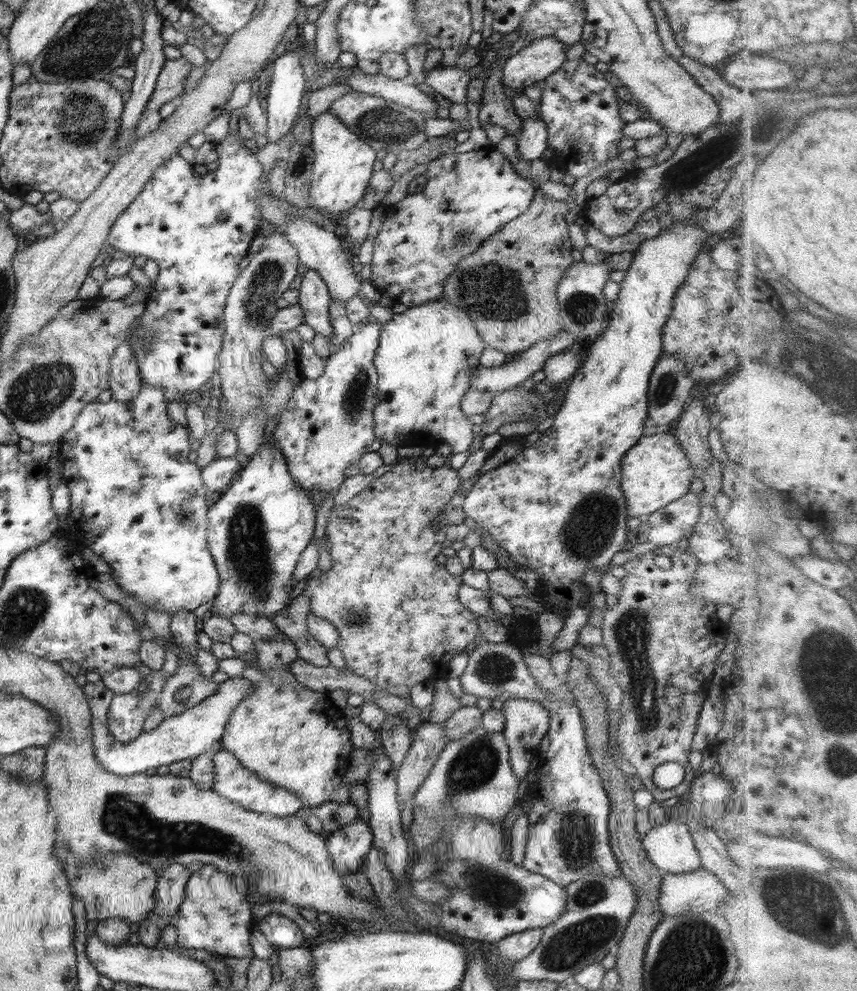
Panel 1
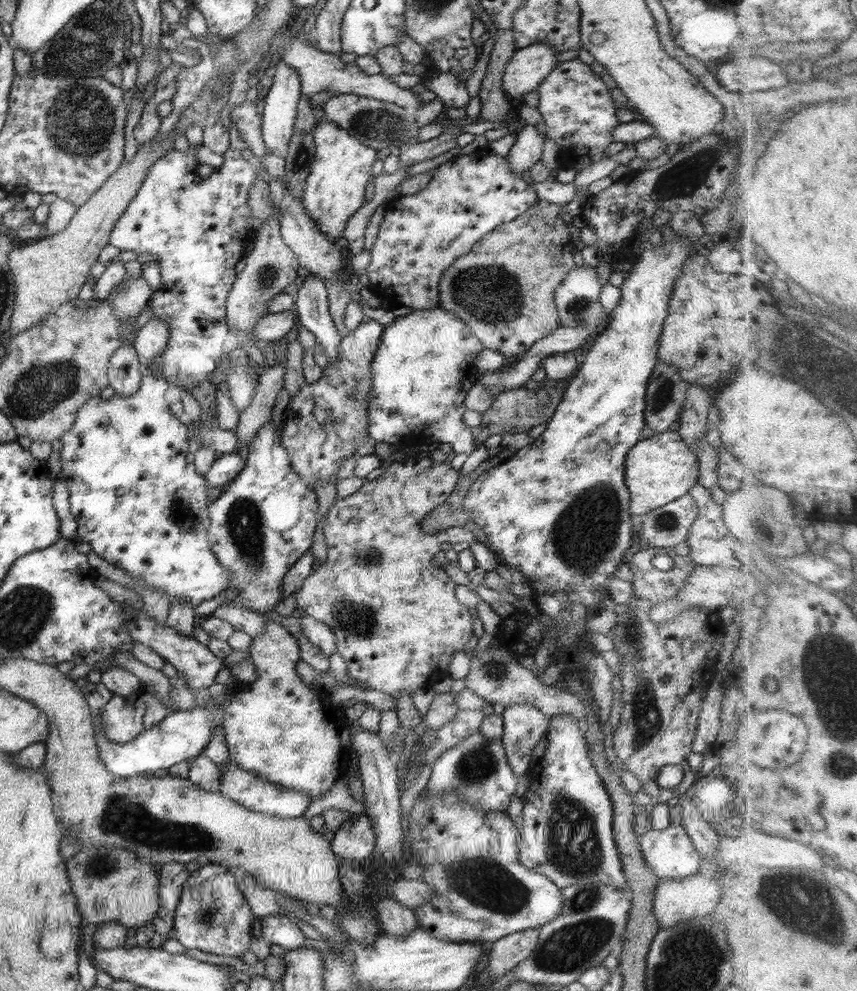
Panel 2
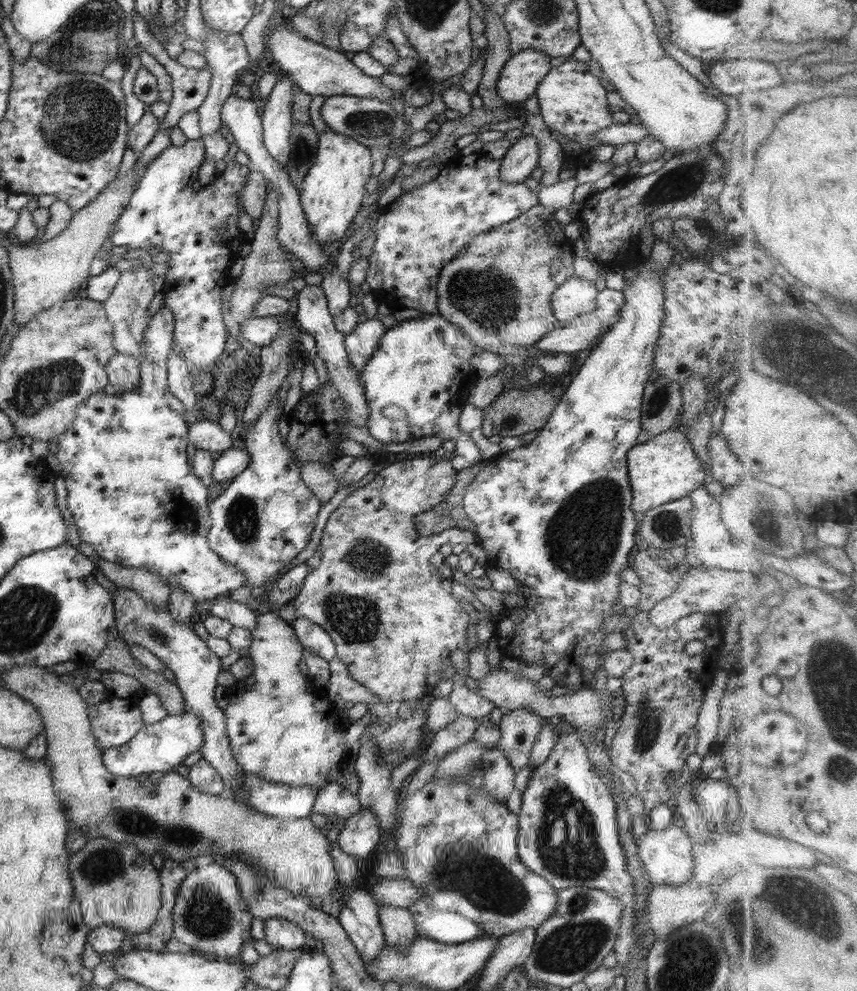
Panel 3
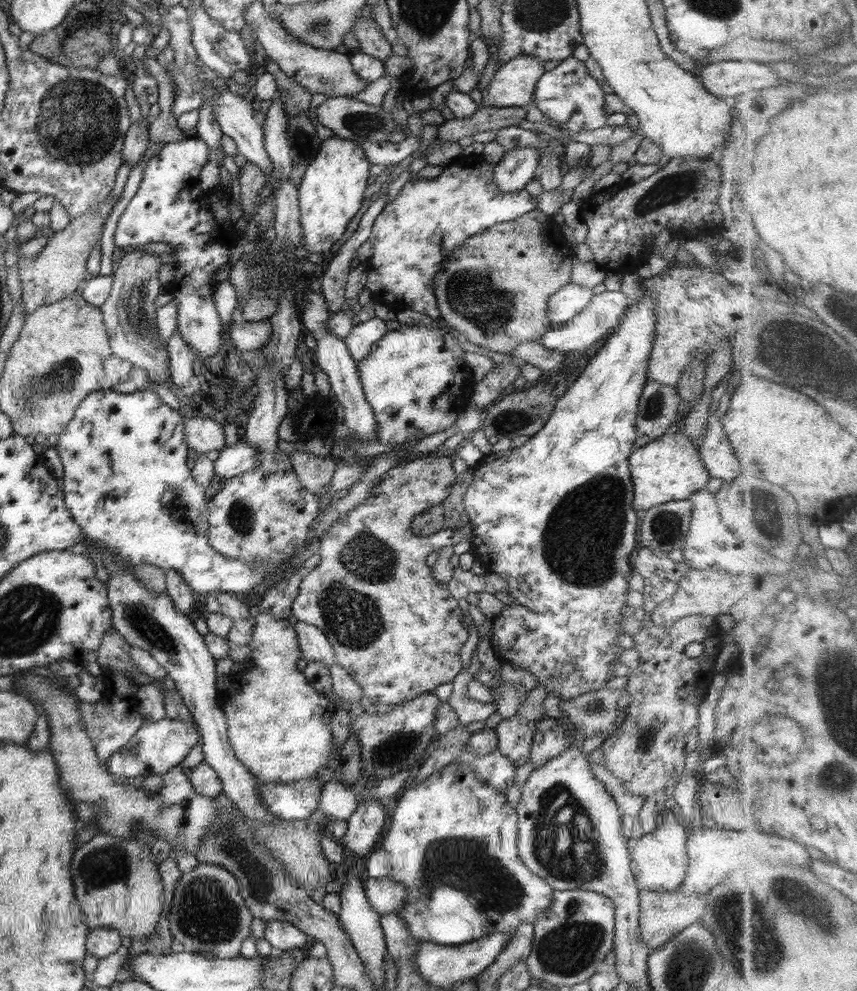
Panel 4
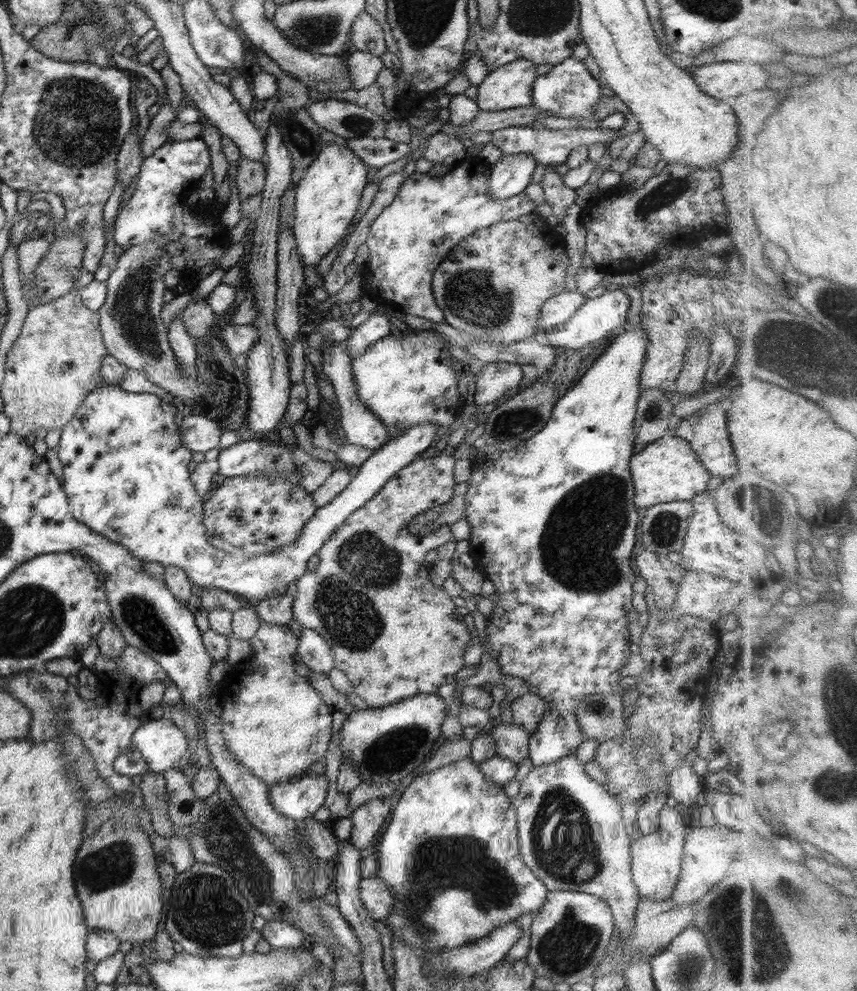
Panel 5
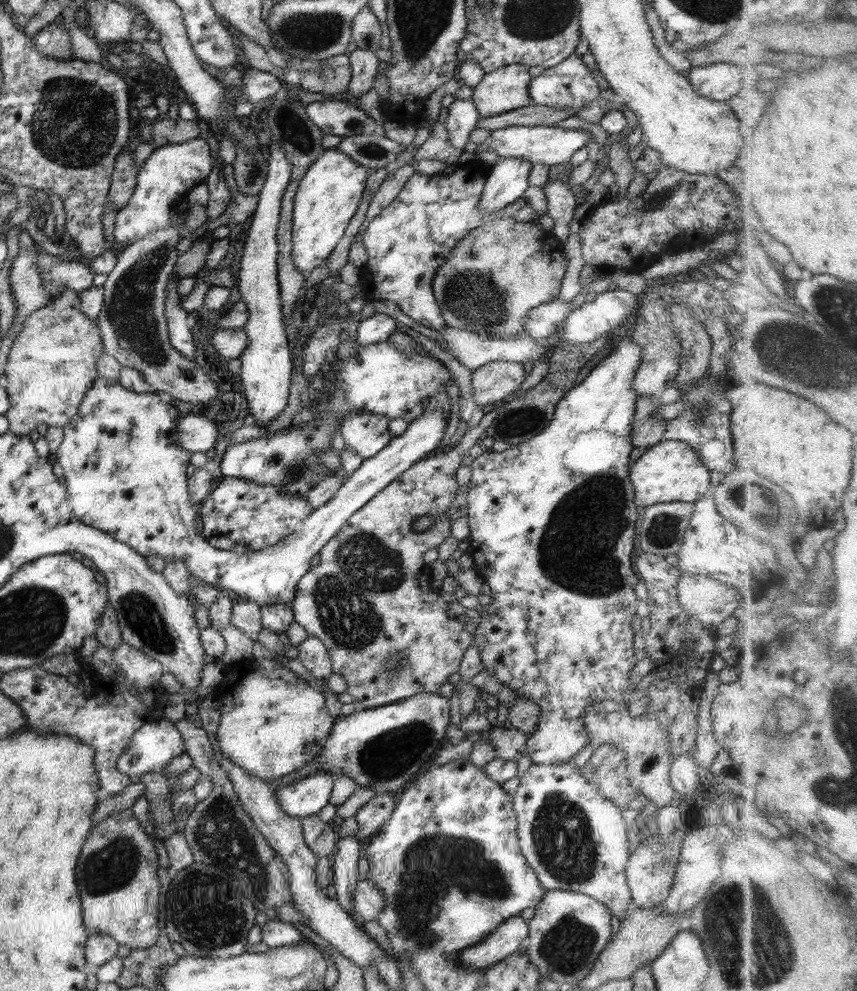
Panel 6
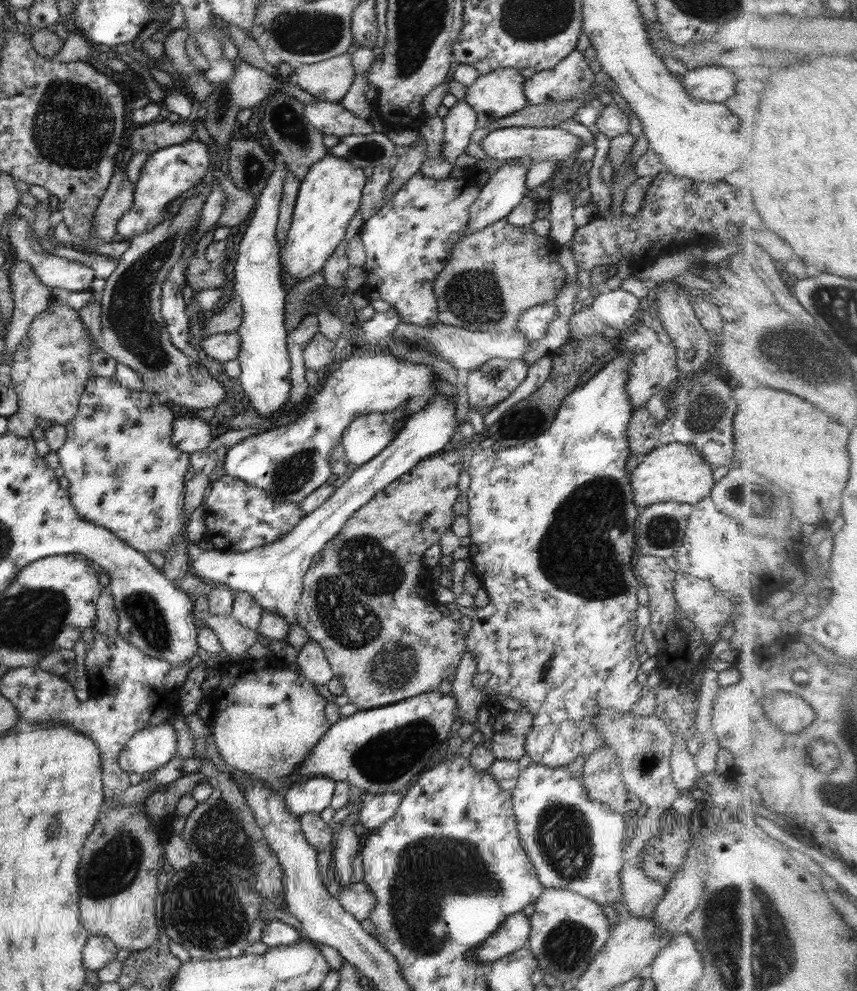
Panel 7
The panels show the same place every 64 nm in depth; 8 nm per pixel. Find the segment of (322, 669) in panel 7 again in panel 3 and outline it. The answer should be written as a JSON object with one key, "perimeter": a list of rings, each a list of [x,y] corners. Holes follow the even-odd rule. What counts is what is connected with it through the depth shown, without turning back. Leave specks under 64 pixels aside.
{"perimeter":[[[297,616],[291,625],[302,648],[306,648],[308,652],[312,652],[316,656],[322,656],[328,662],[337,658],[334,640],[330,638],[330,634],[322,626],[318,626],[312,620],[302,618],[302,616]]]}

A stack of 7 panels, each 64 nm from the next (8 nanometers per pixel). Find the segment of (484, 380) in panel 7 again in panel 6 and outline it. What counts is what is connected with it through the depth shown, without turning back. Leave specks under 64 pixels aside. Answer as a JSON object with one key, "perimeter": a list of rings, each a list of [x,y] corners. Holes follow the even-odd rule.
{"perimeter":[[[504,361],[484,364],[470,376],[472,400],[482,407],[500,405],[512,397],[526,377],[523,364]]]}

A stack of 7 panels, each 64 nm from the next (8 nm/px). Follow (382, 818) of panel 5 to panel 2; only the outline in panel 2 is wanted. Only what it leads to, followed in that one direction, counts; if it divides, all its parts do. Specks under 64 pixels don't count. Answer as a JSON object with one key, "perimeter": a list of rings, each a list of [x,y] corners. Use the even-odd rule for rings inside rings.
{"perimeter":[[[366,813],[350,815],[335,832],[332,851],[339,860],[367,861],[376,847],[376,834]]]}

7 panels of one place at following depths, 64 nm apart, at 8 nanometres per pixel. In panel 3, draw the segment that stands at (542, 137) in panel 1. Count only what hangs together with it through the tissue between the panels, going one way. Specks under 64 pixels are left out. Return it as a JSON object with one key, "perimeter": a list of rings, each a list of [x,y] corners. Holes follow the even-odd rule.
{"perimeter":[[[526,129],[524,136],[511,145],[501,160],[500,178],[508,184],[524,183],[539,166],[538,140]]]}

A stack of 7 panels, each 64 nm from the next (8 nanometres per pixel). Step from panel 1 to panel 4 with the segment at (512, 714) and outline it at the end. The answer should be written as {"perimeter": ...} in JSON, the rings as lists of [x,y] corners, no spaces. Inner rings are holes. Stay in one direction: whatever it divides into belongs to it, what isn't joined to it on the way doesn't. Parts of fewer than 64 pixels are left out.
{"perimeter":[[[516,714],[512,718],[502,719],[494,729],[498,736],[497,749],[507,756],[514,766],[519,767],[528,762],[537,724],[536,721]]]}

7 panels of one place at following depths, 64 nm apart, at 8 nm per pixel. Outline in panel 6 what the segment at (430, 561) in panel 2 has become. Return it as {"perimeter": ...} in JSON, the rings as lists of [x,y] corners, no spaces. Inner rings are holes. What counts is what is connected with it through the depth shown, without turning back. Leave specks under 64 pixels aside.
{"perimeter":[[[497,409],[487,412],[478,427],[462,433],[461,442],[455,447],[437,451],[404,470],[396,480],[392,480],[384,490],[373,496],[358,512],[355,512],[338,531],[338,534],[320,550],[320,563],[312,567],[296,586],[296,596],[291,608],[294,620],[302,625],[310,636],[322,640],[328,648],[332,660],[333,672],[342,674],[348,684],[348,694],[356,698],[358,707],[378,708],[394,704],[423,693],[439,695],[440,686],[460,669],[464,653],[473,643],[473,636],[465,629],[465,623],[458,621],[452,614],[450,602],[443,600],[439,591],[423,584],[424,552],[437,548],[451,536],[450,517],[446,510],[458,492],[460,485],[456,481],[456,471],[462,466],[464,453],[475,452],[478,443],[484,437]],[[420,516],[434,518],[434,523],[424,532],[412,530],[412,520]],[[398,572],[400,572],[400,590],[404,594],[394,596],[398,590]]]}

